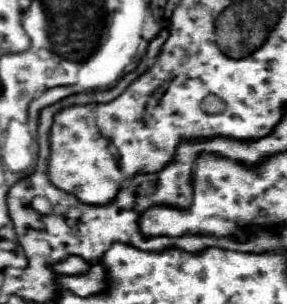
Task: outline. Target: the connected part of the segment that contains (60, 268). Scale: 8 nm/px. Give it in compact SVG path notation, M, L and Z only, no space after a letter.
M67 258L65 262L59 262L55 270L57 274L81 274L81 270L85 270L85 262L81 262L81 258Z

